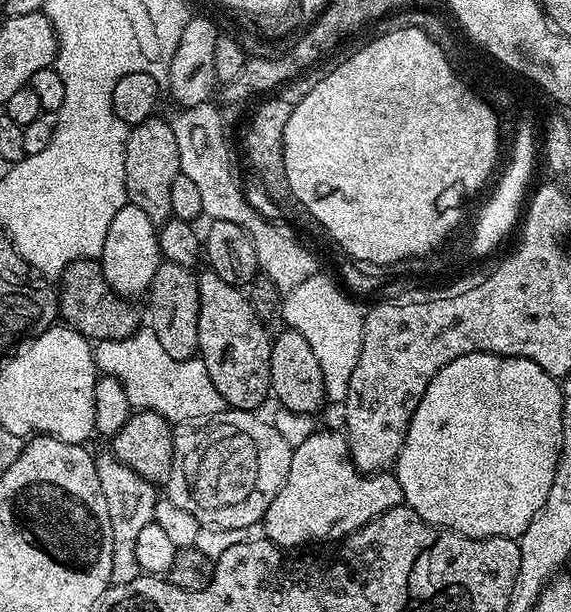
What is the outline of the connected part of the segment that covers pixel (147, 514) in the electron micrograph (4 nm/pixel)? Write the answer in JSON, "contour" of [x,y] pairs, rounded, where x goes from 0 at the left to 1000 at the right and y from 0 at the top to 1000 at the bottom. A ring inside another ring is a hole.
{"contour":[[[194,740],[166,745],[172,788],[186,810],[186,838],[193,838],[193,943],[194,958],[228,956],[249,936],[238,908],[238,881],[254,858],[270,845],[270,825],[277,814],[275,797],[259,789],[235,766],[214,760]]]}

